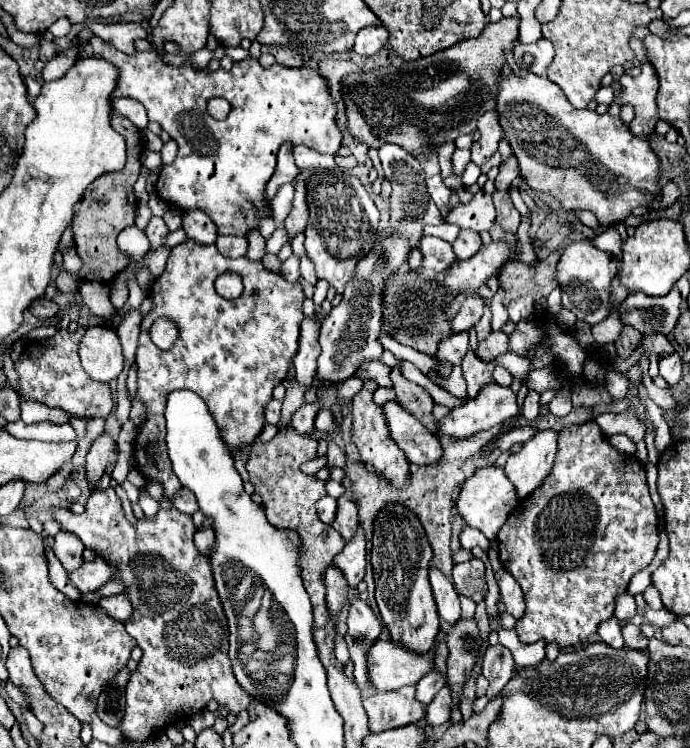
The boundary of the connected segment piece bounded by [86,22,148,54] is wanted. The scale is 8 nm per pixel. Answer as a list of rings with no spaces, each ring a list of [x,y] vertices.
[[[92,22],[86,28],[90,32],[94,32],[96,36],[100,36],[102,40],[106,40],[108,44],[112,44],[114,48],[118,48],[120,52],[126,52],[126,54],[136,52],[134,47],[136,38],[146,38],[148,36],[148,32],[140,24],[134,22],[122,22],[122,24]]]

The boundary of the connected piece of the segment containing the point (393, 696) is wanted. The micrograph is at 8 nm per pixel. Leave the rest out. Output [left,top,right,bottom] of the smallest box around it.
[362,686,426,732]

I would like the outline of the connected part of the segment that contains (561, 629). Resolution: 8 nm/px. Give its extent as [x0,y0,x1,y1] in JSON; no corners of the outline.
[498,420,658,648]

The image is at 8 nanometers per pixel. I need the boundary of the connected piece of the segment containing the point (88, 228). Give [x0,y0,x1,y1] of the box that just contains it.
[70,116,144,282]

